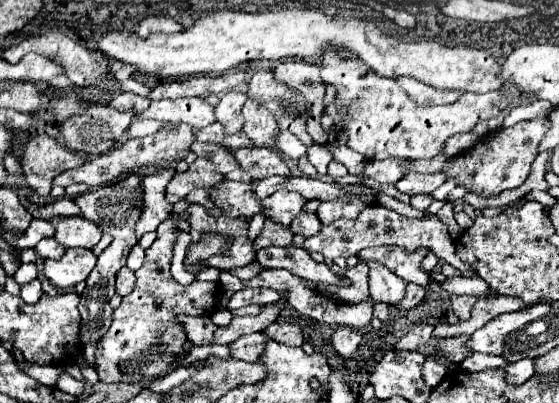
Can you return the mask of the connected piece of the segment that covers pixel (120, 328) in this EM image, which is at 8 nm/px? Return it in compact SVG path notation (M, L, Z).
M174 219L164 221L158 227L158 237L156 241L146 249L146 259L144 265L136 271L136 287L130 295L126 295L120 303L118 309L114 309L112 315L112 325L106 331L106 335L100 339L98 349L96 349L96 361L94 361L94 369L98 373L100 383L142 383L142 381L154 381L160 379L162 375L166 375L170 371L170 367L184 355L184 345L186 345L186 335L184 335L184 327L176 321L178 315L206 315L210 317L216 309L214 305L218 303L222 291L218 287L218 283L212 281L196 281L190 287L184 287L180 283L176 283L170 275L170 257L172 257L172 247L176 241L174 235Z

